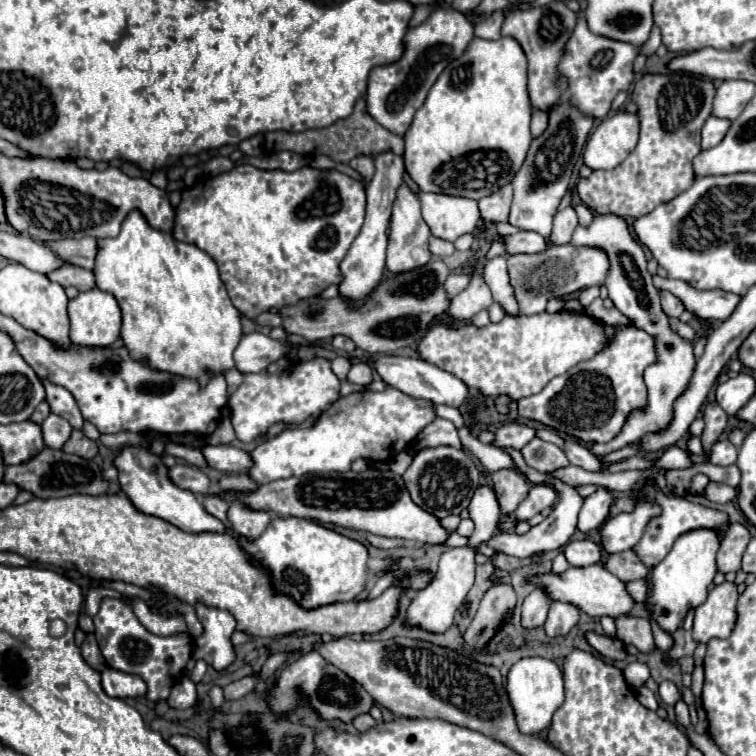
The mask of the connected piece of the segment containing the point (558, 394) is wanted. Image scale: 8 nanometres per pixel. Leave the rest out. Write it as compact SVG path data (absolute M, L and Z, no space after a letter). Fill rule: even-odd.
M632 325L622 327L604 351L574 365L564 375L554 377L538 395L520 399L518 413L520 417L556 429L560 435L576 437L582 443L608 443L620 435L632 411L644 411L648 391L642 375L652 363L656 363L656 343L652 343L652 335Z

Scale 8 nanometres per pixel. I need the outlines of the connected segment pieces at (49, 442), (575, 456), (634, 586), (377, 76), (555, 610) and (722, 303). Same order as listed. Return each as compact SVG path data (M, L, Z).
M50 413L42 423L42 433L44 433L46 447L60 449L68 441L68 437L72 433L72 427L64 417Z
M564 439L564 453L568 457L568 461L572 465L578 465L586 471L598 471L600 469L600 461L598 457L594 457L584 445L580 445L578 441L572 439Z
M644 579L630 581L630 583L626 583L626 591L632 595L632 599L636 603L642 603L646 599L646 581Z
M440 7L436 9L424 23L418 27L412 27L406 35L406 47L400 61L374 67L368 79L368 113L388 131L404 137L408 127L412 125L416 109L422 107L430 87L438 79L438 75L444 71L444 67L460 57L466 49L466 45L474 37L474 25L468 23L468 17L452 7Z
M552 603L548 619L544 623L546 633L568 633L578 623L580 611L570 603Z
M658 275L653 276L653 284L658 289L668 289L676 297L682 299L688 311L696 313L702 319L708 321L724 321L732 315L736 305L740 303L740 295L728 293L728 291L698 291L690 287L684 281L672 281L672 279L662 278Z

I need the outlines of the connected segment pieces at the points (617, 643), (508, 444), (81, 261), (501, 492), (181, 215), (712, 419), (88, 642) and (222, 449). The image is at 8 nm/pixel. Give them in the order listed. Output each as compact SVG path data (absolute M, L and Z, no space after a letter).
M588 633L588 643L604 657L610 657L614 661L626 659L626 649L624 643L620 639L612 639L612 637L602 637L596 633Z
M506 423L494 433L494 447L500 449L522 449L530 439L534 439L536 431L524 423Z
M82 237L82 239L60 239L60 241L52 241L52 243L44 243L46 247L50 247L52 251L56 251L56 255L60 259L64 259L66 263L70 261L72 265L84 267L84 269L94 269L94 257L98 251L96 239L92 237Z
M510 469L496 471L490 477L492 477L494 493L498 497L502 515L514 513L514 509L520 505L520 501L528 495L528 481L526 481L526 477L516 473L516 471L510 471Z
M238 165L228 173L216 175L192 189L182 191L182 201L176 207L176 227L174 227L174 237L178 241L184 243L192 243L196 247L200 247L202 251L206 251L218 265L220 269L220 279L222 283L228 287L228 295L234 303L234 307L240 311L240 315L252 319L268 309L280 309L284 305L292 305L300 299L312 297L312 295L320 295L328 285L338 285L342 275L340 275L340 263L344 259L344 255L348 253L352 241L356 239L356 235L360 233L360 227L364 223L364 215L366 215L366 189L360 181L340 173L338 169L312 169L312 167L300 167L296 171L282 171L282 169L274 169L274 171L264 171L264 169L256 169L252 165Z
M716 401L712 403L706 403L704 407L704 433L702 433L702 443L704 443L704 449L706 453L710 453L712 445L718 441L720 433L726 429L726 423L728 423L728 415L720 409L720 405Z
M86 635L84 643L82 643L82 657L86 659L86 663L96 669L96 671L104 671L106 669L106 663L104 663L104 657L100 655L100 647L94 639L94 635Z
M218 445L218 447L204 447L204 457L208 465L220 473L240 473L248 475L252 469L252 457L248 451L242 451L232 445Z

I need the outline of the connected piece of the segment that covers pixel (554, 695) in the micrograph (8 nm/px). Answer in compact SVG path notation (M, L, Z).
M524 657L510 667L508 677L506 677L506 691L508 691L508 699L510 699L510 705L512 705L514 715L516 715L518 729L522 733L528 733L528 735L542 733L544 729L548 729L556 709L564 703L562 671L550 659Z

